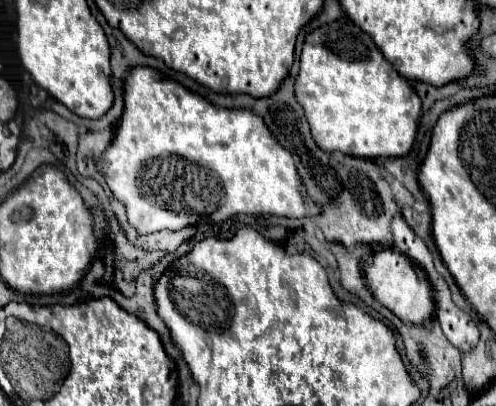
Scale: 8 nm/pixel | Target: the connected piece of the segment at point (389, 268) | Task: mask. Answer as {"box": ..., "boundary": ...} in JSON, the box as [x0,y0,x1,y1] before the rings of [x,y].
{"box":[363,249,433,323],"boundary":[[[381,249],[363,263],[363,279],[375,301],[387,307],[403,323],[423,323],[433,317],[433,291],[423,269],[395,249]]]}

